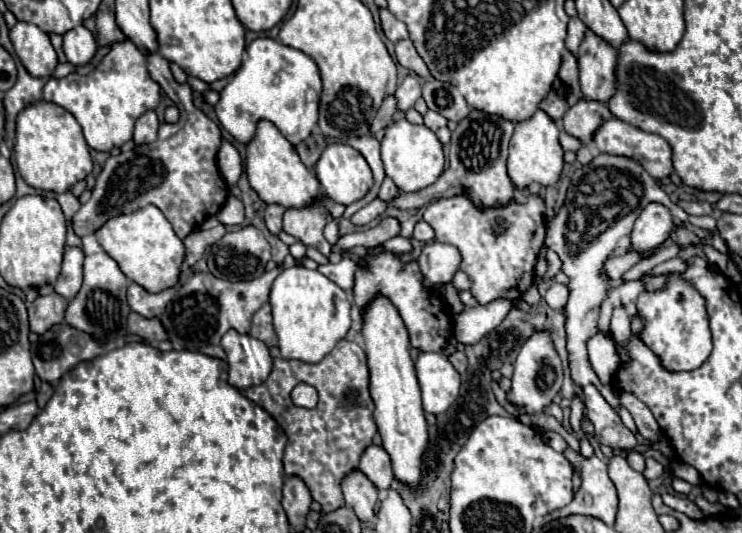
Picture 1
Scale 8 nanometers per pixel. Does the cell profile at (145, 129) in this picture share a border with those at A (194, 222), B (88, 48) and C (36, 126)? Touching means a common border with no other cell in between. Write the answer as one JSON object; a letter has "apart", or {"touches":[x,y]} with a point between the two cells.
{"A":{"touches":[152,141]},"B":"apart","C":"apart"}

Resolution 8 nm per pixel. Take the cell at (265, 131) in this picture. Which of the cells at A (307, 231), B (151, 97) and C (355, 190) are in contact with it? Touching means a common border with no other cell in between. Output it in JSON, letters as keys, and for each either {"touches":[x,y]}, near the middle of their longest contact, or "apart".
{"A":{"touches":[305,206]},"B":"apart","C":{"touches":[320,184]}}

